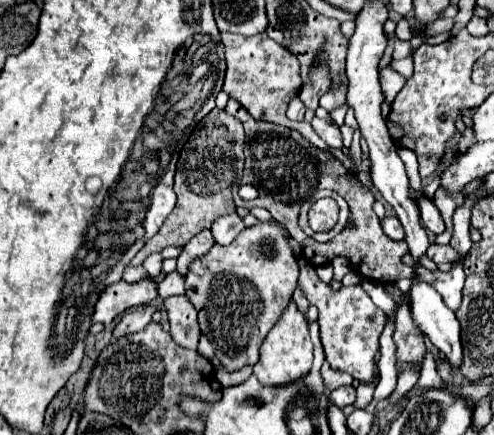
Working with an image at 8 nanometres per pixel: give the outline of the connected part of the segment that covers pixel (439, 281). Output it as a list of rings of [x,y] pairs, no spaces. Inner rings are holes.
[[[452,267],[448,273],[442,271],[428,271],[428,269],[420,269],[418,271],[420,277],[424,277],[444,299],[446,307],[452,309],[454,313],[460,309],[462,305],[462,287],[464,287],[464,271],[462,267]]]

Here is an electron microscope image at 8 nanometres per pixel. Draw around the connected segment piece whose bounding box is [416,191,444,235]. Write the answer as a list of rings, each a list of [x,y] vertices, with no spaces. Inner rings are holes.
[[[417,191],[416,196],[418,198],[420,213],[422,213],[422,223],[424,223],[424,227],[430,229],[432,233],[440,235],[440,233],[444,231],[444,221],[442,221],[442,217],[440,217],[440,211],[436,209],[436,205],[434,205],[430,199],[422,197]]]

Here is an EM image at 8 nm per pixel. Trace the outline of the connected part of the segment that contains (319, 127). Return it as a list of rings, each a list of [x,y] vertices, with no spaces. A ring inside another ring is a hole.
[[[314,117],[314,119],[312,119],[312,127],[314,127],[314,131],[318,133],[318,137],[320,137],[322,141],[326,141],[330,147],[336,147],[336,149],[342,147],[342,135],[340,135],[338,125]]]

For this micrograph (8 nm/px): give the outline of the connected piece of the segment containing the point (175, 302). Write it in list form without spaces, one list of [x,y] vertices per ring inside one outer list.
[[[186,295],[168,297],[164,301],[164,307],[170,319],[170,335],[174,337],[174,341],[182,347],[196,349],[200,339],[200,327],[196,321],[196,309],[190,299]]]

